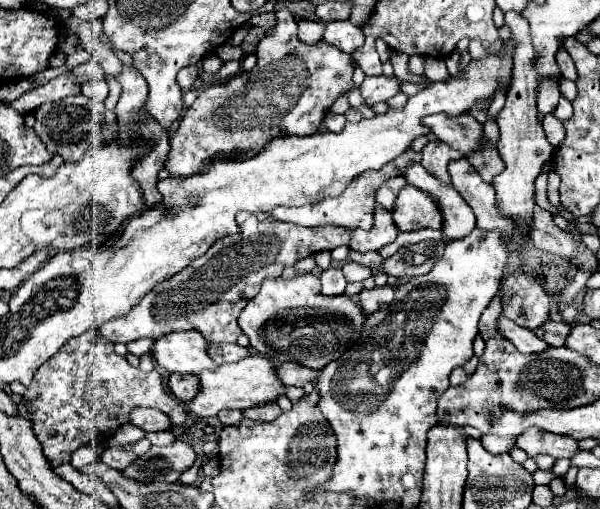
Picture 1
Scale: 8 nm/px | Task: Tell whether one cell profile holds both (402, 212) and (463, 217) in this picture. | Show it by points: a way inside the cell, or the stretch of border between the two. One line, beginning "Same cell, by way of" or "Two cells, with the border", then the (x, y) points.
Two cells, with the border (407, 184), (420, 189), (424, 194), (430, 195), (435, 200), (436, 206), (439, 208), (443, 218), (442, 230)

